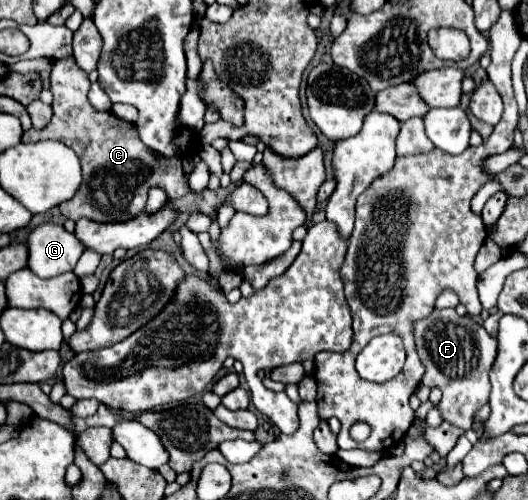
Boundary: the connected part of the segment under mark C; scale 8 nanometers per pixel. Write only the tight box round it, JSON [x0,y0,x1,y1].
[23,55,189,223]

